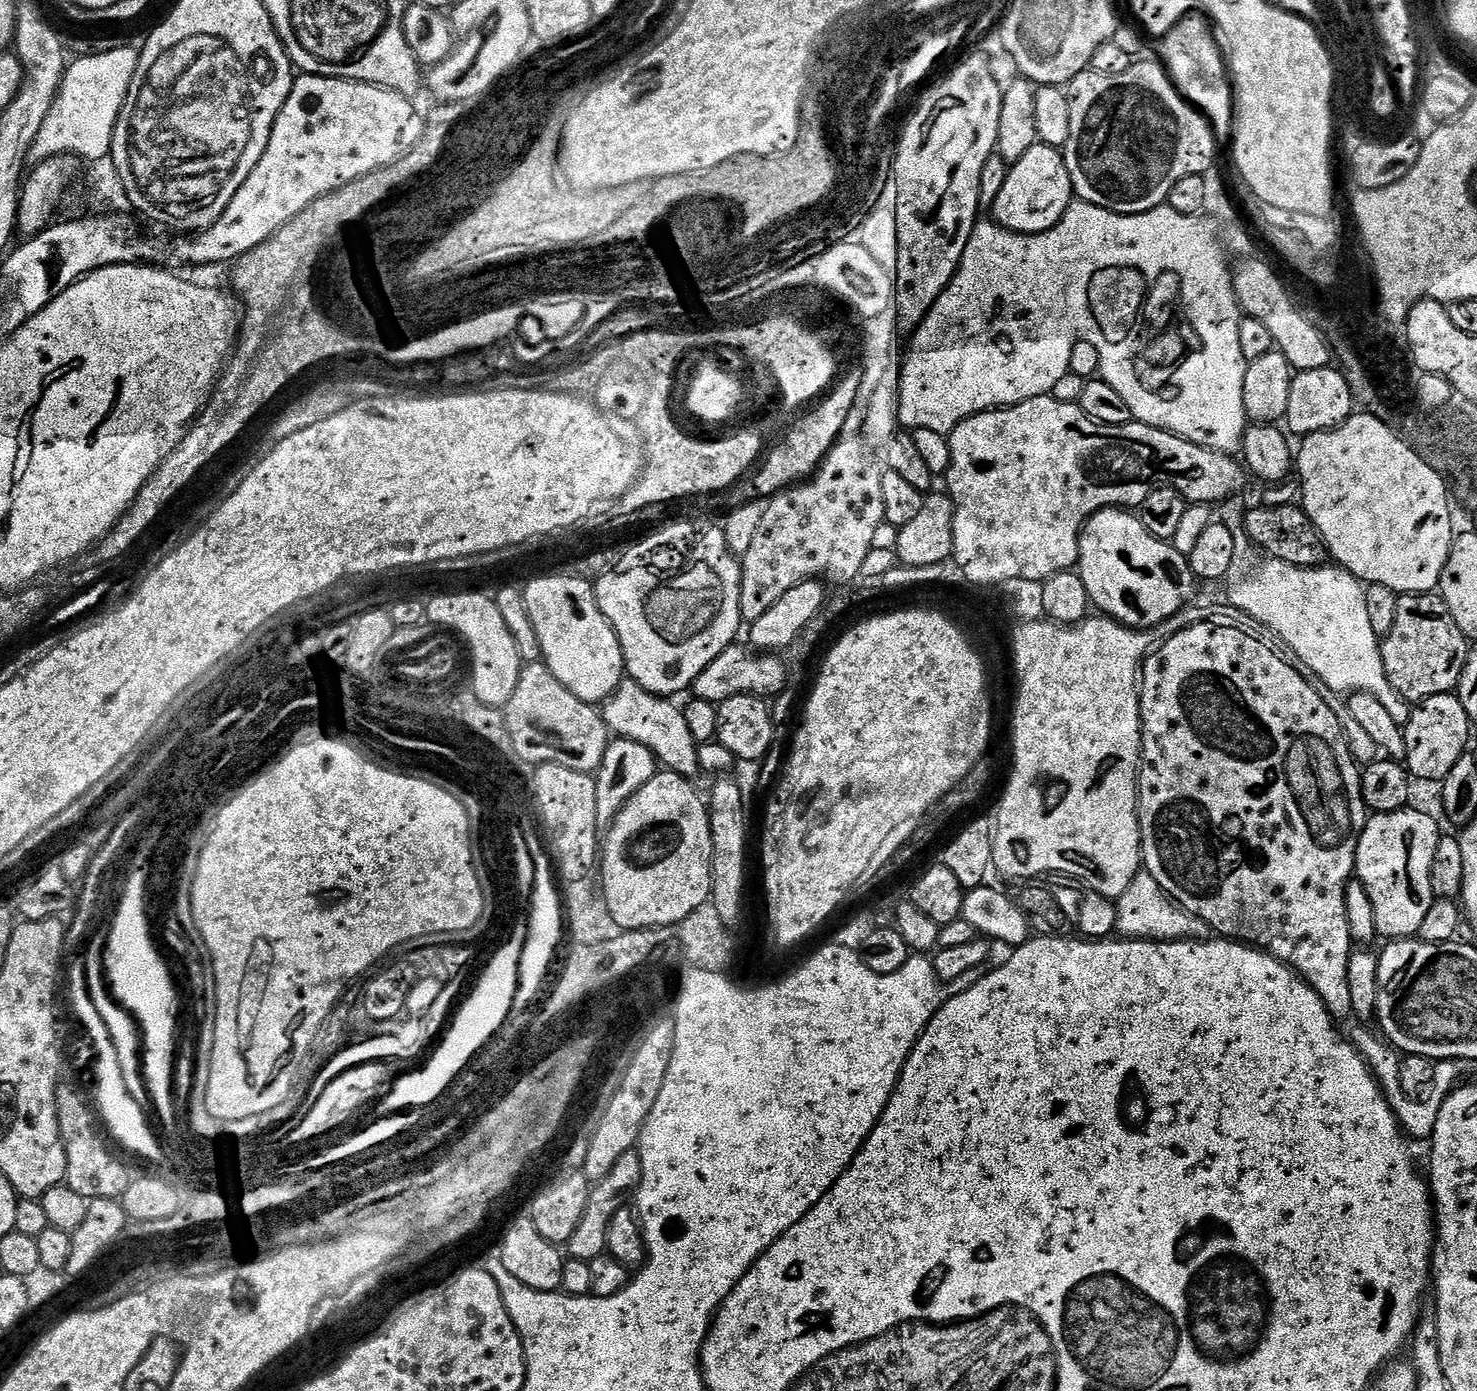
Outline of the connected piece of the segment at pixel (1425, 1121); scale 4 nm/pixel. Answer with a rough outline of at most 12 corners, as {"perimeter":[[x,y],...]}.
{"perimeter":[[1367,1025],[1348,1040],[1363,1054],[1411,1139],[1429,1141],[1445,1098],[1461,1079],[1457,1061],[1435,1065],[1430,1104],[1411,1104],[1401,1055]]}

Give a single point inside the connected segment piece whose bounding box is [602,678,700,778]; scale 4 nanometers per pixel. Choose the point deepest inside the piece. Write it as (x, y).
(656, 722)

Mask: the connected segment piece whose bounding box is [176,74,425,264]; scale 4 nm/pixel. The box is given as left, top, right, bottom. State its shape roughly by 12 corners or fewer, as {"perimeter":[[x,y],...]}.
{"perimeter":[[297,75],[270,142],[188,264],[262,245],[394,163],[425,117],[403,92]]}

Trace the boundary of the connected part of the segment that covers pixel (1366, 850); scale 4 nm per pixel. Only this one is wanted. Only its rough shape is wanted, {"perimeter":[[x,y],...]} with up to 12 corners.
{"perimeter":[[1415,806],[1369,815],[1354,876],[1381,937],[1419,933],[1442,829]]}

